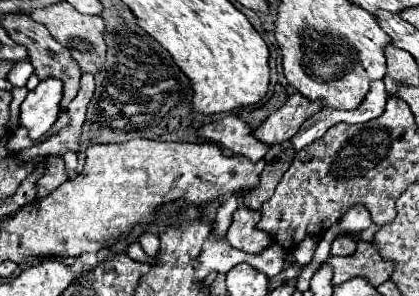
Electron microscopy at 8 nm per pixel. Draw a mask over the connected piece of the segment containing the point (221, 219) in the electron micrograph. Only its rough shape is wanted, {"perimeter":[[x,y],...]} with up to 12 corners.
{"perimeter":[[239,196],[227,198],[217,210],[213,232],[219,236],[231,226]]}

